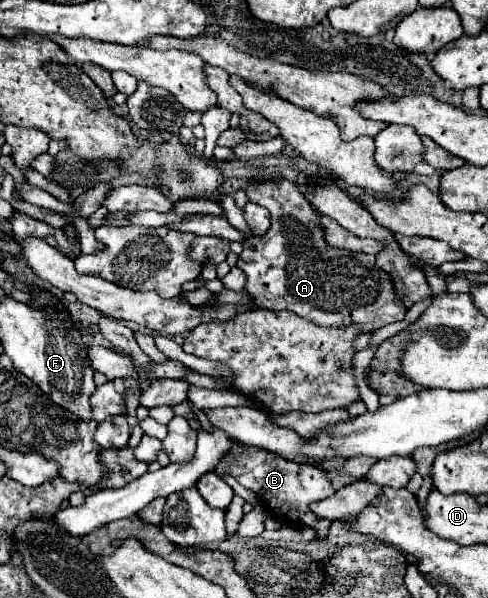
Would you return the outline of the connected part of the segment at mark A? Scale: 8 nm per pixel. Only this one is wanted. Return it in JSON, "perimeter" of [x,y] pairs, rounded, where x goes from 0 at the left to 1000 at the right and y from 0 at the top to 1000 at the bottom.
{"perimeter":[[[592,301],[543,304],[531,311],[502,314],[502,321],[514,338],[547,348],[555,358],[555,381],[547,385],[547,391],[539,391],[535,398],[531,395],[506,398],[498,405],[498,421],[486,438],[486,445],[506,462],[502,485],[527,515],[596,518],[596,522],[637,535],[641,542],[682,545],[682,548],[699,548],[699,545],[711,545],[715,538],[732,538],[744,555],[777,552],[793,542],[822,538],[830,532],[834,518],[830,518],[826,505],[809,495],[801,465],[789,462],[789,455],[768,445],[768,428],[670,411],[662,401],[662,388],[654,385],[654,378],[641,368],[641,365],[650,365],[650,355],[625,334],[625,328],[617,328],[613,314],[600,304],[592,304]]]}

